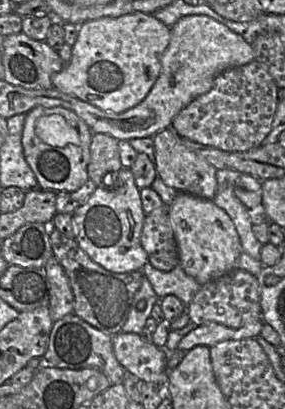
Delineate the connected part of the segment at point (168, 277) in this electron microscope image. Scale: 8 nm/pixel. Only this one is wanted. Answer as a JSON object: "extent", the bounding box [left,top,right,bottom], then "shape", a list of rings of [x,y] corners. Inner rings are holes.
{"extent":[142,261,202,310],"shape":[[[148,261],[142,267],[142,272],[160,299],[174,295],[182,301],[186,310],[202,287],[193,277],[187,275],[179,264],[171,271],[161,271]]]}

